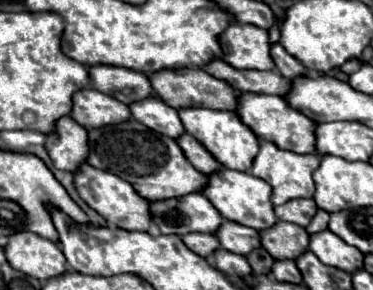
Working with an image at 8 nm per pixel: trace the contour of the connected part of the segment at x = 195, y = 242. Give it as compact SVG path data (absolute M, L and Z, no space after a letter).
M186 233L182 235L184 245L194 251L200 257L208 257L214 253L214 249L218 249L218 239L212 233Z

